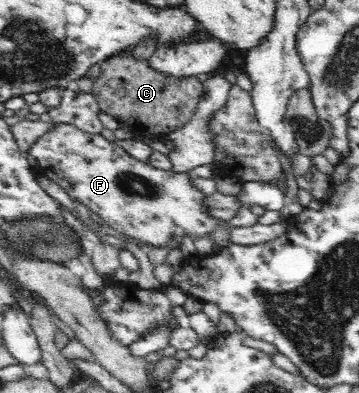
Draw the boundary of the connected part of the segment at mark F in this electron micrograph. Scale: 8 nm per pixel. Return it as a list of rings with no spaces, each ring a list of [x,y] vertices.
[[[57,124],[54,130],[46,132],[29,148],[30,160],[34,160],[34,172],[38,176],[46,176],[46,180],[54,181],[67,192],[73,201],[80,202],[108,224],[108,227],[120,232],[130,240],[138,240],[142,244],[166,248],[176,242],[176,238],[190,236],[192,242],[208,236],[214,244],[213,253],[224,251],[233,244],[231,232],[234,226],[228,221],[215,218],[211,208],[207,206],[207,196],[196,188],[196,176],[191,171],[172,171],[154,167],[134,158],[125,148],[115,142],[109,142],[98,133],[84,132],[70,124]]]

